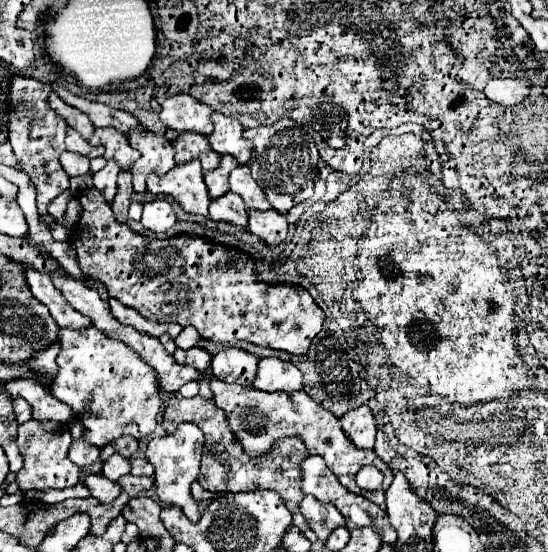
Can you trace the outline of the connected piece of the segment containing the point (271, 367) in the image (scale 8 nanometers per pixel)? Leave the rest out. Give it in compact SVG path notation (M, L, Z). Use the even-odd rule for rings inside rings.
M278 357L260 359L260 367L254 379L254 387L260 391L298 391L302 389L302 373L296 365L280 361Z

